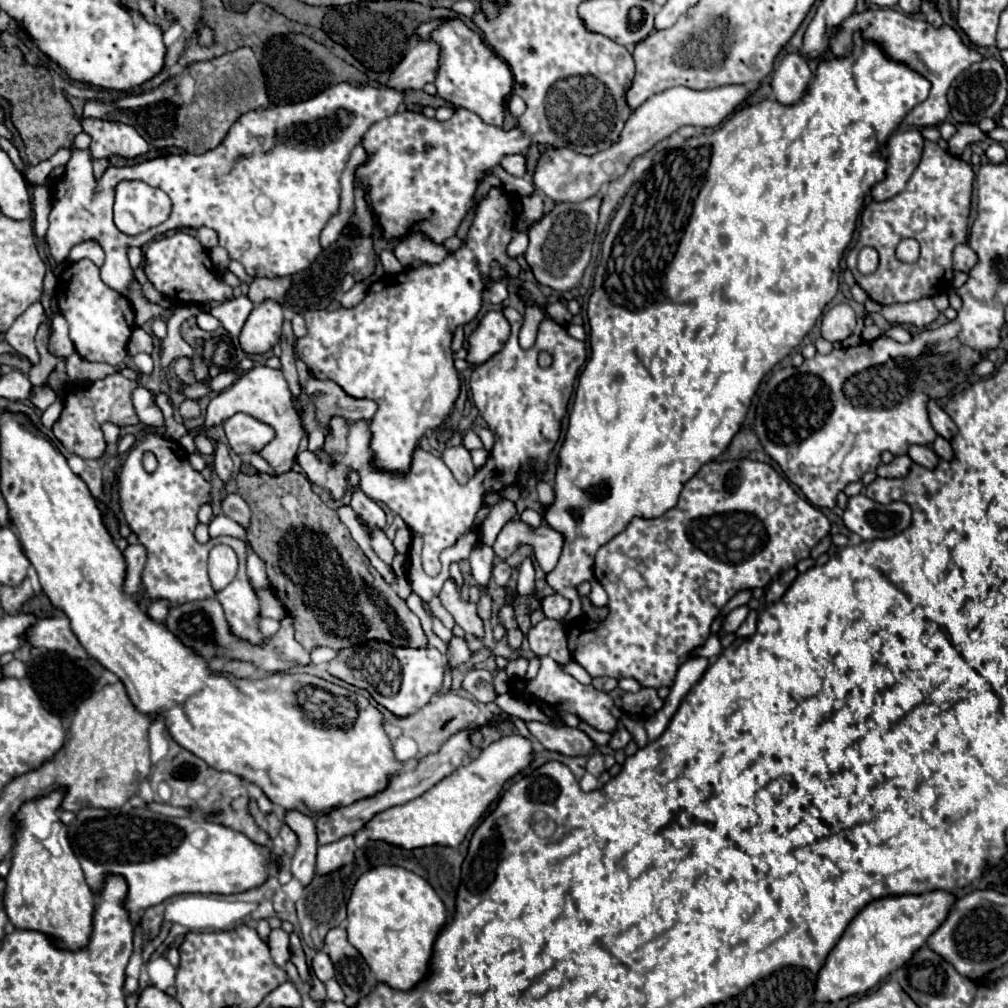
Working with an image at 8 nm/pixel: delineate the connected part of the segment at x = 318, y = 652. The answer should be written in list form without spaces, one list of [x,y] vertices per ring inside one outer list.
[[[314,648],[310,652],[310,658],[312,658],[312,664],[320,664],[320,662],[328,662],[336,656],[336,650],[332,648]]]

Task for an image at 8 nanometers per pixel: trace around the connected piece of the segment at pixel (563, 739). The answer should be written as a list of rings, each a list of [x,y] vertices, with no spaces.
[[[526,722],[532,738],[536,738],[546,750],[554,750],[566,756],[582,756],[594,752],[594,742],[580,732],[578,728],[568,728],[560,724],[546,724],[546,722]]]

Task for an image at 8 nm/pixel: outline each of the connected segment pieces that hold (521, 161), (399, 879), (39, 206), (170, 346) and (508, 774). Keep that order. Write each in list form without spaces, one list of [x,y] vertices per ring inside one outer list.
[[[512,154],[512,156],[506,156],[500,166],[502,166],[507,173],[516,177],[522,177],[526,170],[526,158],[520,156],[520,154]]]
[[[376,866],[364,872],[350,894],[348,900],[348,940],[358,952],[364,956],[368,966],[374,970],[376,978],[396,990],[414,988],[426,974],[428,962],[432,956],[434,940],[440,928],[448,922],[444,902],[436,896],[434,888],[418,874],[402,868],[402,866]]]
[[[46,186],[34,188],[34,232],[42,240],[48,230],[48,214],[50,214],[50,192]]]
[[[184,304],[184,306],[176,306],[174,314],[168,318],[168,336],[164,340],[162,354],[160,354],[160,364],[164,368],[170,366],[170,362],[174,358],[180,358],[180,356],[188,356],[190,358],[194,354],[194,350],[180,336],[180,324],[186,318],[196,316],[202,310],[210,310],[210,306],[204,306],[204,304]]]
[[[520,734],[504,736],[498,742],[492,742],[480,752],[476,760],[466,766],[460,766],[456,772],[440,780],[428,792],[410,800],[402,806],[388,808],[376,814],[366,826],[372,830],[372,840],[386,840],[402,848],[420,848],[420,846],[452,846],[456,848],[466,832],[478,822],[484,810],[498,798],[504,782],[526,768],[532,760],[532,744]]]

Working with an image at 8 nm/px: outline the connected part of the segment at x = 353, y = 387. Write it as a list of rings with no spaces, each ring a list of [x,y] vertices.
[[[492,188],[490,194],[478,204],[478,210],[476,210],[476,218],[470,226],[470,232],[468,232],[468,238],[466,238],[466,246],[460,248],[458,252],[450,254],[442,264],[434,264],[434,266],[428,266],[428,264],[422,264],[418,268],[412,268],[412,270],[404,270],[396,276],[390,276],[386,280],[378,280],[370,286],[366,298],[356,306],[356,308],[340,308],[340,310],[334,310],[334,312],[328,312],[328,310],[312,310],[312,312],[306,312],[304,314],[304,320],[306,320],[306,326],[308,326],[308,334],[300,340],[296,340],[296,354],[300,356],[300,360],[308,366],[308,370],[312,372],[314,378],[318,380],[334,380],[336,384],[340,384],[350,396],[354,398],[372,398],[378,402],[378,412],[374,414],[372,418],[372,450],[376,452],[376,466],[382,468],[382,470],[400,470],[400,472],[406,472],[410,468],[410,462],[412,462],[412,454],[414,450],[418,448],[418,440],[428,432],[428,430],[434,430],[438,428],[446,418],[448,414],[452,412],[454,408],[454,402],[458,398],[458,392],[460,392],[460,380],[458,380],[458,374],[456,374],[456,368],[454,368],[454,360],[452,360],[452,348],[450,348],[450,342],[452,342],[452,334],[456,330],[456,326],[460,324],[466,324],[470,322],[480,306],[482,306],[482,292],[486,288],[486,280],[488,280],[488,270],[490,270],[490,264],[492,260],[498,260],[502,264],[502,268],[506,268],[506,274],[510,278],[516,278],[518,276],[518,268],[512,264],[514,258],[508,258],[506,254],[506,246],[508,242],[512,240],[512,232],[514,232],[514,222],[516,222],[516,212],[514,212],[514,206],[510,202],[510,198],[504,196],[504,190],[502,188]]]

